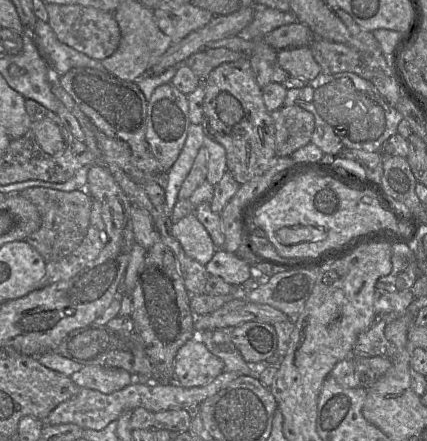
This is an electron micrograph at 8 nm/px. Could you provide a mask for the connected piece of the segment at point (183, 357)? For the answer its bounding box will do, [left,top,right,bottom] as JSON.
[175,337,225,387]

